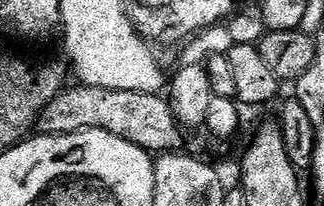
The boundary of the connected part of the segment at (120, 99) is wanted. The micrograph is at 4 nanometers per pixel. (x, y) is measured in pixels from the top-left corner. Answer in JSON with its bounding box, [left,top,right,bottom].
[39,83,186,154]

